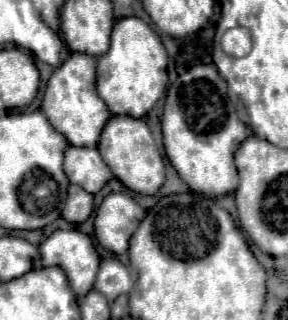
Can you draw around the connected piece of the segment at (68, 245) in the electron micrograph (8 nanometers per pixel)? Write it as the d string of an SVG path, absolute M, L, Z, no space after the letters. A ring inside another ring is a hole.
M55 230L39 244L43 266L61 266L77 296L85 296L95 284L99 254L87 234L79 230Z

